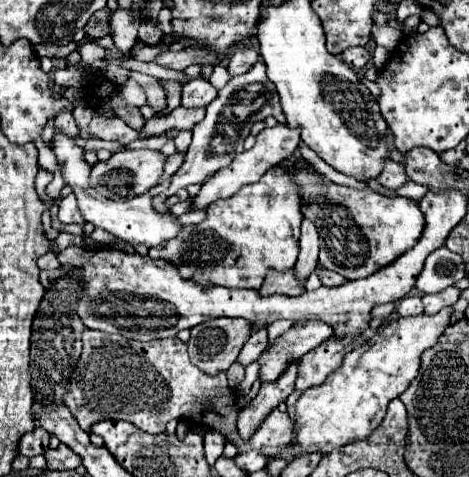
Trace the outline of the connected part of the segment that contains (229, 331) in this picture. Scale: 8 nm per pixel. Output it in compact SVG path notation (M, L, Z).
M217 317L193 327L187 343L191 363L209 375L229 369L251 331L253 325L247 319L229 317Z

